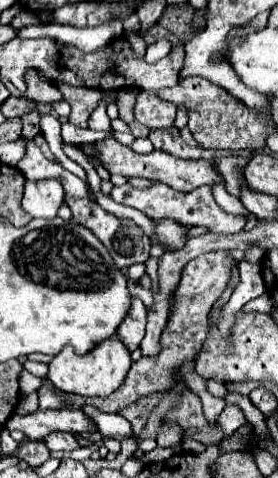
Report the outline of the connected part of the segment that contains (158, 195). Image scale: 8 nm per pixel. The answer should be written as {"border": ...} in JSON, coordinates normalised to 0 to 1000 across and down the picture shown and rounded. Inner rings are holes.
{"border":[[[450,385],[450,389],[428,389],[428,393],[406,393],[399,397],[399,414],[428,427],[450,427],[450,431],[478,431],[493,439],[507,439],[522,452],[536,452],[543,460],[572,460],[586,452],[622,452],[622,460],[644,460],[651,469],[673,469],[673,473],[745,473],[752,485],[773,485],[773,490],[838,490],[838,485],[867,485],[881,477],[881,460],[874,452],[845,452],[845,448],[817,448],[766,414],[766,402],[759,402],[759,385],[745,389],[716,389],[687,402],[637,402],[622,393],[608,393],[601,385],[565,385],[536,397],[500,397],[500,393],[478,393],[471,385]]]}

